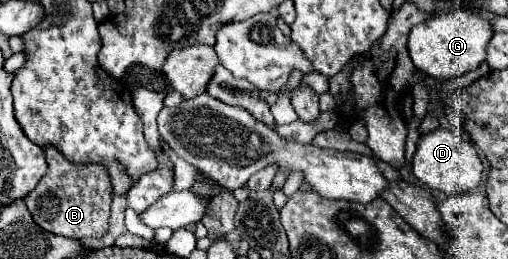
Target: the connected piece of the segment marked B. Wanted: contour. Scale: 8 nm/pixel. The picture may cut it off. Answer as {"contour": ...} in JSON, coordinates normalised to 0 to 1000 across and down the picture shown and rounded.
{"contour":[[[94,564],[87,587],[94,625],[94,672],[47,764],[67,857],[91,896],[150,927],[205,911],[213,896],[217,780],[220,780],[220,710],[213,664],[205,664],[205,641],[189,633],[173,633],[161,649],[146,641],[102,564]]]}

